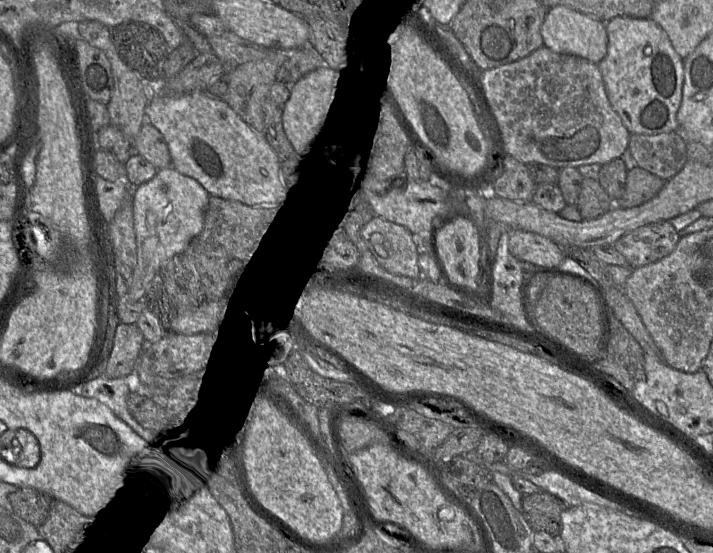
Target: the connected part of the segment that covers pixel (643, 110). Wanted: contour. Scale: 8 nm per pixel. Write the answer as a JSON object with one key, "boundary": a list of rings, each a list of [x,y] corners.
{"boundary":[[[627,16],[615,17],[611,19],[610,21],[606,22],[605,28],[608,37],[607,53],[605,57],[597,64],[597,66],[602,74],[602,78],[609,102],[612,108],[614,109],[614,111],[621,118],[624,126],[627,128],[629,133],[656,135],[660,133],[667,133],[667,132],[679,130],[679,124],[677,122],[676,116],[682,100],[684,67],[683,67],[683,59],[674,50],[667,33],[655,21],[653,21],[650,18],[632,18]]]}

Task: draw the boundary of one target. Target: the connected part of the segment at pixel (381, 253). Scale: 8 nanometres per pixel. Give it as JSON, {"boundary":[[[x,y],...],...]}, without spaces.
{"boundary":[[[372,218],[360,225],[360,237],[378,264],[388,272],[412,279],[420,277],[418,246],[406,228]]]}

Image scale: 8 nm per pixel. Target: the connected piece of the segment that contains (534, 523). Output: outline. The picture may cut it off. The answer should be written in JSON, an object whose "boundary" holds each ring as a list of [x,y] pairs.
{"boundary":[[[548,492],[522,495],[522,514],[533,531],[560,535],[561,512],[567,507],[563,500]]]}

